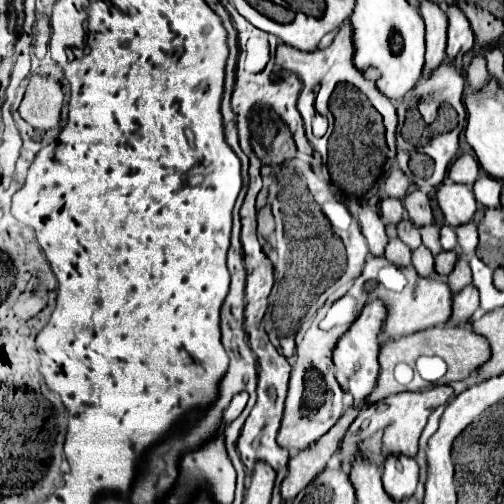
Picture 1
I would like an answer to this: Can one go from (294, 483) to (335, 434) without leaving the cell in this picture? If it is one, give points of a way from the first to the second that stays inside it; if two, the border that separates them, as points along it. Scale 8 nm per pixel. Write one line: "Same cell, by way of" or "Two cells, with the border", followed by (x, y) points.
Same cell, by way of (310, 458)

